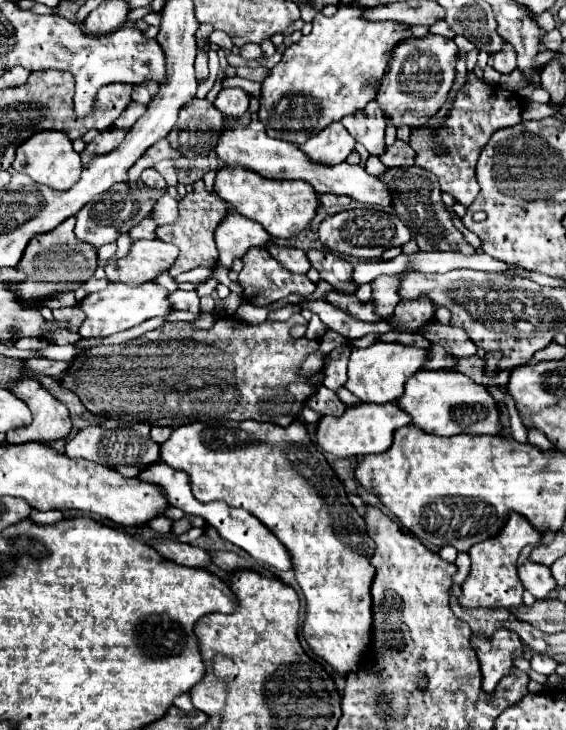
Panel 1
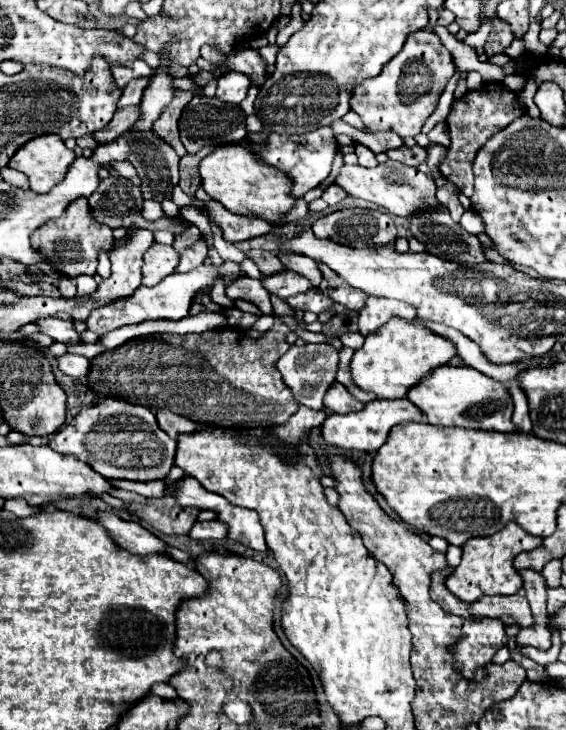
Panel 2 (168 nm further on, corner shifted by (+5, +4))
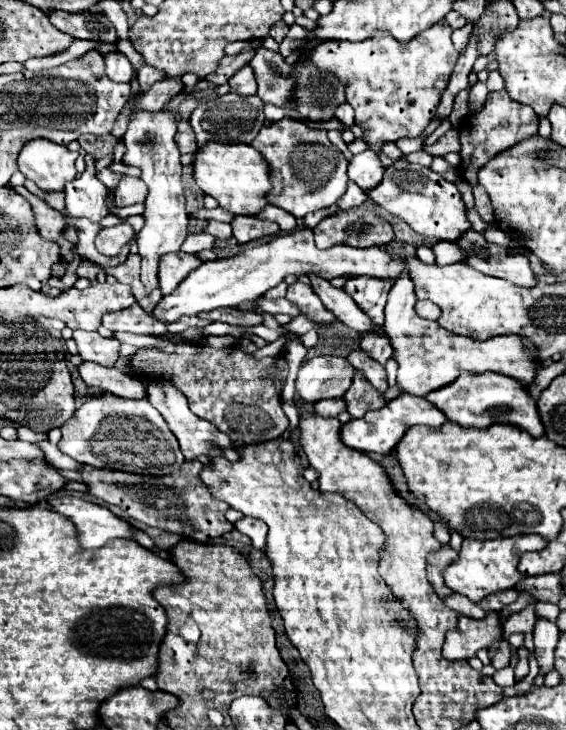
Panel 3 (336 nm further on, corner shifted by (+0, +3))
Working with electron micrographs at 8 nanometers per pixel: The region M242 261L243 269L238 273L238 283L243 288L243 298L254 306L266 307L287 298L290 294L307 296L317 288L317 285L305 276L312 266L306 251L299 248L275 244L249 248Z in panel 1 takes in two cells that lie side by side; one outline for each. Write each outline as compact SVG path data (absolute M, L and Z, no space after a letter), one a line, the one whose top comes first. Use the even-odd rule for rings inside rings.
M275 244L265 245L264 248L268 249L269 254L271 254L277 262L281 263L287 270L293 273L306 275L310 268L312 268L306 251L299 248L278 246Z
M264 247L249 248L242 257L242 261L243 269L238 273L238 283L243 288L243 298L254 306L266 307L287 298L290 294L307 296L307 294L315 292L317 288L317 285L313 284L307 276L287 270Z

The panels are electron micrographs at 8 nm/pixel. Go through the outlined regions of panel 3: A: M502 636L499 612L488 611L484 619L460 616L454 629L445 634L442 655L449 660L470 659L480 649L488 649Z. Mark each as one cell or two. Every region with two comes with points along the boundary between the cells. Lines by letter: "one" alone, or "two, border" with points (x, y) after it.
A: one

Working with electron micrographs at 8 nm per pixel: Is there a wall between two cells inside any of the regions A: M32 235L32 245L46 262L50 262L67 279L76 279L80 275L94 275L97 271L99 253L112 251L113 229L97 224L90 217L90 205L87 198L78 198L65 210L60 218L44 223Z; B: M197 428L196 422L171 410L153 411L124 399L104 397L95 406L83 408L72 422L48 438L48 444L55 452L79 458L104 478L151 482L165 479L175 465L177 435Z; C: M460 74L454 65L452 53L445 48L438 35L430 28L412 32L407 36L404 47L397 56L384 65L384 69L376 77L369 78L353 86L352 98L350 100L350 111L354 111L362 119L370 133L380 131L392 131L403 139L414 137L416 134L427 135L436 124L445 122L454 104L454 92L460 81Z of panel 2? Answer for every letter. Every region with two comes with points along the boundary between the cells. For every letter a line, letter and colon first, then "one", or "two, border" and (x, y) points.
A: one
B: two, border (155, 411), (157, 425), (175, 440)
C: two, border (457, 69), (445, 83), (437, 99), (435, 109), (421, 125), (419, 130), (421, 132)

